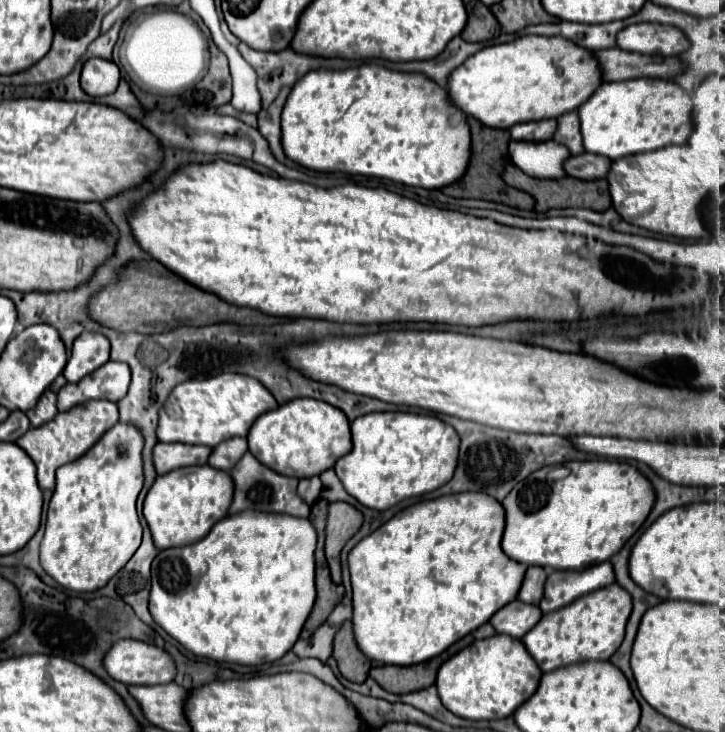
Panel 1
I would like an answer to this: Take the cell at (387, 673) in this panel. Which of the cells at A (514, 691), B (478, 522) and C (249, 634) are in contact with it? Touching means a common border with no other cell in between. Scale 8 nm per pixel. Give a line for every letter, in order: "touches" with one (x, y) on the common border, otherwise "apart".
A: touches (437, 673)
B: touches (406, 665)
C: apart

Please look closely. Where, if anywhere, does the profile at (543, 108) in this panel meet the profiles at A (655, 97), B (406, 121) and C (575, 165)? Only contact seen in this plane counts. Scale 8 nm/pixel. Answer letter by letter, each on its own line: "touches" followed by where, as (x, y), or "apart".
A: touches (588, 96)
B: touches (456, 104)
C: apart

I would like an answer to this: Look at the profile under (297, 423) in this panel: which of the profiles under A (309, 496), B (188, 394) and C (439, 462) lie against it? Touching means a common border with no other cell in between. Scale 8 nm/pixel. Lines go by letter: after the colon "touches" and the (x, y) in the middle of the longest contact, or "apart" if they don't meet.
A: touches (309, 477)
B: touches (258, 417)
C: touches (350, 450)

